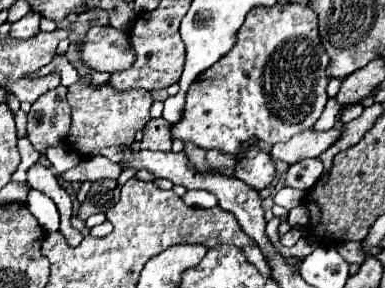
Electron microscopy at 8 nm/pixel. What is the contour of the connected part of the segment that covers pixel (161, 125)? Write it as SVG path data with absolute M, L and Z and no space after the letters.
M151 119L143 127L143 141L141 149L151 151L171 151L171 135L169 135L169 123L165 119Z

